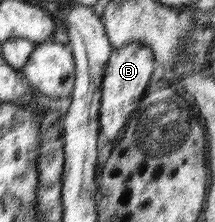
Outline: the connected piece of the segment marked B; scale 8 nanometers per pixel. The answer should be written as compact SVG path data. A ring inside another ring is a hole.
M138 41L116 48L112 58L108 59L107 74L104 77L104 98L101 99L101 135L105 149L109 149L107 143L121 133L125 121L139 108L154 69L154 53L148 44Z

